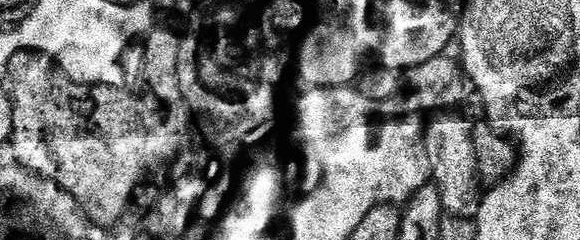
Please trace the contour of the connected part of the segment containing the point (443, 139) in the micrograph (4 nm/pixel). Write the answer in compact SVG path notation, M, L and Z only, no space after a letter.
M435 115L426 122L423 131L425 151L431 164L431 181L439 190L444 210L452 217L471 217L480 200L480 190L475 190L475 181L480 180L477 155L473 143L473 125L459 115Z

